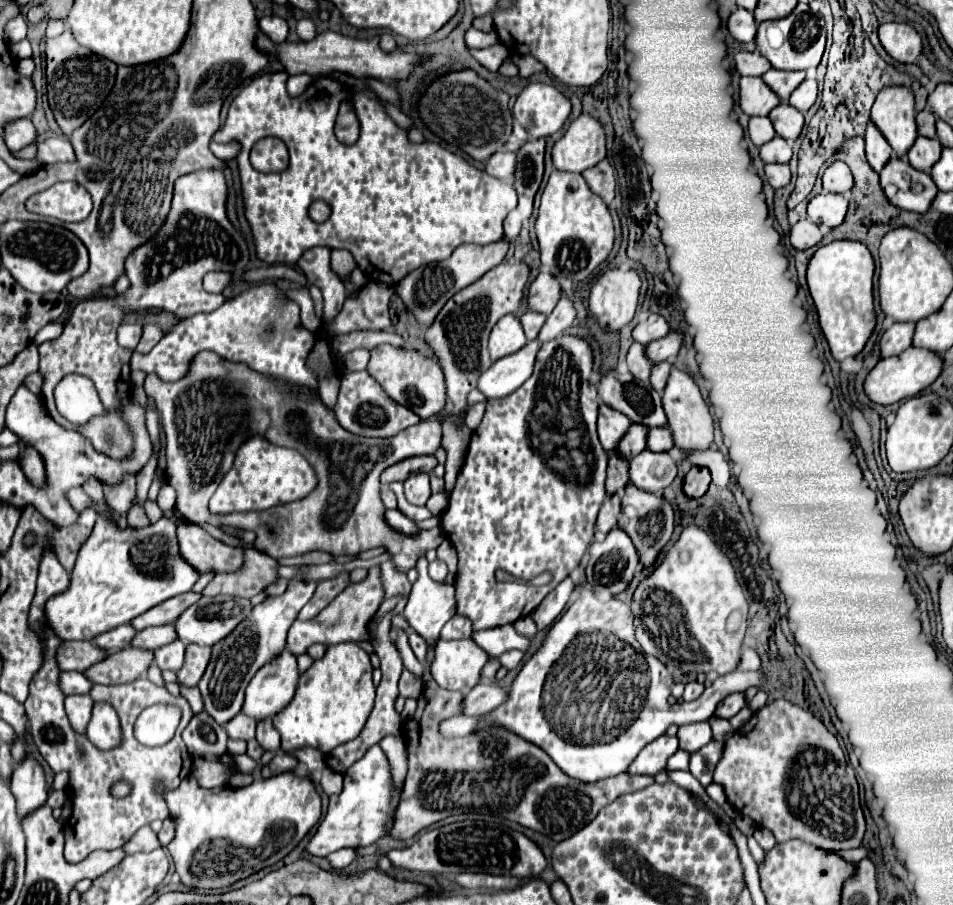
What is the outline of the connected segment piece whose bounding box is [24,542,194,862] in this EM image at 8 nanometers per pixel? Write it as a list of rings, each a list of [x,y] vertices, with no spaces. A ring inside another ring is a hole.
[[[50,542],[44,544],[40,568],[38,568],[38,588],[36,588],[36,596],[34,596],[34,602],[30,608],[30,624],[32,624],[32,630],[36,634],[46,634],[40,638],[42,638],[42,644],[48,652],[48,660],[44,662],[44,668],[40,668],[38,676],[32,680],[30,694],[28,694],[28,700],[24,702],[24,708],[26,708],[28,726],[30,726],[34,746],[38,748],[42,758],[50,764],[50,768],[54,772],[62,772],[62,770],[70,772],[70,790],[74,794],[74,812],[70,816],[70,826],[68,826],[68,822],[64,822],[64,836],[66,836],[64,856],[68,862],[80,862],[92,850],[98,850],[98,848],[100,850],[116,850],[122,844],[126,844],[138,828],[150,824],[152,820],[166,820],[168,818],[168,808],[166,808],[164,796],[156,792],[156,782],[162,780],[164,790],[176,788],[176,784],[180,784],[182,760],[188,754],[188,748],[182,742],[180,734],[182,734],[182,728],[190,722],[190,718],[194,714],[182,696],[180,698],[172,696],[166,688],[158,688],[148,678],[138,678],[138,680],[124,684],[124,686],[122,684],[110,686],[94,684],[92,700],[94,702],[108,702],[114,706],[114,710],[120,716],[120,724],[122,724],[122,732],[124,732],[124,744],[120,748],[116,748],[116,752],[100,752],[98,748],[92,748],[92,744],[88,744],[86,736],[76,736],[72,732],[72,728],[68,726],[68,718],[64,714],[66,694],[60,692],[60,678],[58,678],[60,668],[56,664],[56,652],[64,640],[58,638],[56,632],[50,628],[50,624],[46,622],[46,612],[44,612],[46,602],[52,596],[62,594],[68,588],[68,584],[70,584],[68,572],[60,566],[56,554],[52,552],[52,544]],[[158,702],[178,706],[182,710],[182,718],[180,718],[180,724],[178,724],[174,738],[168,744],[148,748],[148,746],[142,746],[132,736],[132,728],[134,728],[138,714],[146,706],[152,706]],[[78,744],[82,746],[84,754],[78,752]],[[120,780],[126,780],[132,786],[132,790],[126,798],[116,798],[110,792],[112,786]]]

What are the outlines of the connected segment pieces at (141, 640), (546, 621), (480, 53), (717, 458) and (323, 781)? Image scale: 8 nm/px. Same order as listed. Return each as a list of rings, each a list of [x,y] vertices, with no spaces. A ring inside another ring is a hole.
[[[166,624],[166,626],[154,626],[154,628],[146,628],[146,630],[138,632],[136,640],[132,640],[132,644],[138,648],[146,648],[146,650],[158,650],[160,646],[170,644],[174,640],[178,640],[176,628],[174,628],[174,624]]]
[[[566,578],[538,604],[538,608],[530,614],[532,620],[536,622],[538,630],[546,630],[560,616],[560,612],[564,610],[572,590],[574,590],[574,584],[570,578]]]
[[[494,44],[494,46],[490,46],[490,48],[484,48],[484,50],[474,50],[474,48],[470,48],[468,50],[470,52],[470,56],[472,58],[476,58],[486,70],[490,70],[490,72],[496,72],[498,68],[500,68],[500,64],[506,60],[506,56],[508,56],[508,50],[504,48],[504,44]]]
[[[706,450],[706,452],[690,452],[686,456],[686,462],[694,466],[706,466],[712,472],[712,484],[718,488],[726,488],[730,482],[730,466],[722,452],[718,450]]]
[[[324,768],[322,778],[320,778],[320,786],[328,796],[340,794],[342,792],[342,774],[338,774],[338,772],[330,770],[330,768]]]

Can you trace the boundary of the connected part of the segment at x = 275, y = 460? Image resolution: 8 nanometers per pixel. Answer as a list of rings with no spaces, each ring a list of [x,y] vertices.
[[[258,436],[246,440],[246,444],[242,444],[242,448],[236,452],[232,470],[222,478],[218,490],[210,498],[210,512],[228,514],[268,510],[272,506],[304,498],[314,486],[316,476],[300,452],[272,446]]]

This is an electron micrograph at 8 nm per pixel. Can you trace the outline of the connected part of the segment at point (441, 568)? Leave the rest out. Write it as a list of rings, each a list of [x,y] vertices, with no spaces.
[[[434,560],[434,562],[430,562],[430,566],[428,566],[428,574],[430,574],[430,578],[432,578],[432,580],[438,580],[438,582],[442,582],[442,580],[448,576],[446,564],[444,564],[444,562],[440,562],[440,560]]]

